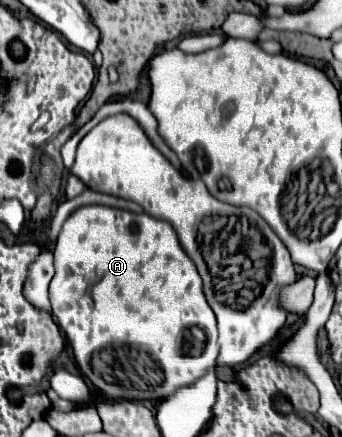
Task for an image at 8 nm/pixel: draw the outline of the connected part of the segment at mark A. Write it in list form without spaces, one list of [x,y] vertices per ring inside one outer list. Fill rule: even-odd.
[[[93,204],[93,206],[81,206],[77,208],[69,218],[67,222],[63,224],[61,232],[59,232],[59,238],[57,238],[57,246],[55,246],[55,276],[51,280],[51,286],[49,286],[49,294],[51,294],[51,304],[53,304],[53,316],[55,320],[59,322],[61,330],[65,332],[71,348],[73,348],[73,354],[75,354],[75,360],[79,364],[79,368],[85,372],[85,376],[93,382],[95,388],[99,388],[103,392],[103,396],[107,398],[113,398],[113,400],[159,400],[159,398],[167,398],[171,396],[177,388],[183,388],[183,386],[189,386],[193,384],[195,380],[199,380],[201,376],[205,376],[205,372],[209,368],[215,366],[217,362],[217,352],[219,352],[219,344],[217,344],[217,318],[215,318],[215,312],[209,308],[207,300],[205,300],[205,294],[203,294],[203,282],[201,282],[201,276],[193,264],[193,260],[183,252],[179,240],[177,240],[177,234],[175,230],[165,222],[165,220],[157,220],[153,216],[147,216],[147,214],[133,214],[133,212],[127,212],[127,210],[119,210],[119,208],[111,208],[111,206],[99,206],[99,204]],[[195,326],[199,326],[199,336],[193,334]],[[123,346],[139,346],[143,348],[157,366],[129,366],[129,364],[121,364],[117,362],[117,356],[121,358],[123,356]]]

